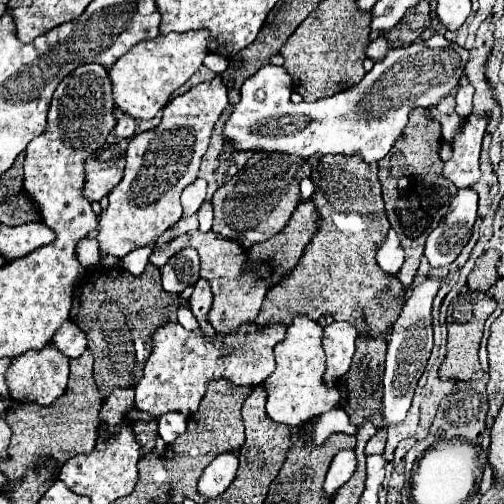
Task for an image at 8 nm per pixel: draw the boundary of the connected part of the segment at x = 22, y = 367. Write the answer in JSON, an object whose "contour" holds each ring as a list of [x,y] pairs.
{"contour":[[[53,344],[45,346],[45,350],[29,350],[29,354],[21,354],[21,358],[11,360],[5,378],[7,378],[7,386],[9,386],[13,400],[37,402],[39,406],[49,406],[67,388],[69,358],[63,356]]]}

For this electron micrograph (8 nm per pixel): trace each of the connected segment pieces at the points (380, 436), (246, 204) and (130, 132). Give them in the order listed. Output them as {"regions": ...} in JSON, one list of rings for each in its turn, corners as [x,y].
{"regions":[[[[381,428],[369,442],[367,442],[367,448],[365,448],[365,454],[383,454],[385,450],[385,440],[387,440],[387,428]]],[[[255,152],[247,160],[245,168],[213,194],[215,220],[211,230],[219,238],[239,242],[243,248],[251,248],[253,244],[279,234],[301,200],[299,184],[295,180],[295,172],[301,164],[303,160],[297,156]]],[[[119,114],[117,126],[115,126],[113,132],[115,132],[117,138],[133,138],[139,130],[137,130],[137,122],[129,114]]]]}

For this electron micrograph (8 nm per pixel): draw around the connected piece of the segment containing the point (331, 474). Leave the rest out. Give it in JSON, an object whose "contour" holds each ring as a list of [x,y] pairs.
{"contour":[[[341,450],[333,462],[331,468],[327,472],[325,484],[323,484],[323,492],[327,498],[331,498],[355,472],[355,452],[353,450]]]}

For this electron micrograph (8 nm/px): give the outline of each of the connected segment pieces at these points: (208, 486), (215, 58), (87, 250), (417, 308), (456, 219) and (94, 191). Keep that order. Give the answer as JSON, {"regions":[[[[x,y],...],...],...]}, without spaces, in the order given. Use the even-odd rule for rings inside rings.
{"regions":[[[[229,450],[229,452],[219,454],[201,474],[199,494],[203,494],[205,498],[215,498],[215,496],[223,494],[223,490],[233,482],[237,466],[239,466],[237,450]]],[[[208,53],[204,58],[203,65],[216,74],[221,74],[229,66],[229,59],[219,54]]],[[[81,238],[75,246],[75,254],[77,254],[77,260],[81,262],[81,266],[93,266],[101,260],[101,254],[99,254],[99,246],[97,246],[97,238]]],[[[423,276],[421,282],[409,292],[399,318],[395,320],[391,328],[391,338],[387,346],[387,362],[385,362],[385,376],[383,376],[383,418],[391,424],[403,422],[411,400],[413,400],[413,390],[417,386],[417,380],[421,378],[431,348],[433,348],[433,328],[431,328],[431,306],[433,298],[441,286],[441,278],[431,278]]],[[[473,188],[459,190],[453,198],[447,216],[429,234],[425,244],[425,256],[433,268],[451,264],[465,242],[471,238],[471,230],[477,218],[477,192]]],[[[119,142],[115,144],[105,144],[97,150],[97,154],[91,154],[85,162],[85,186],[83,194],[89,202],[99,202],[103,196],[107,196],[123,178],[123,168],[125,168],[125,150]]]]}

